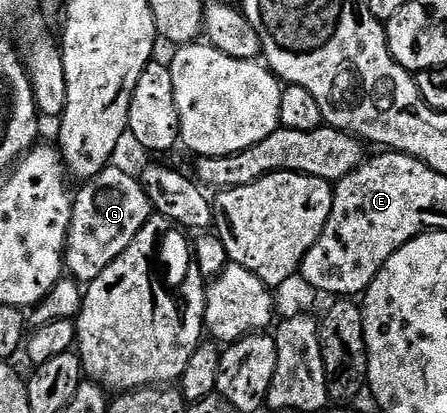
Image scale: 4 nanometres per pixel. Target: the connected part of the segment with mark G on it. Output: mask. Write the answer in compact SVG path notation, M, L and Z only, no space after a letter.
M117 165L106 167L94 179L81 184L82 192L73 196L74 208L70 218L70 228L66 234L66 254L64 267L69 278L78 280L79 284L89 285L132 245L136 233L152 217L142 184Z

